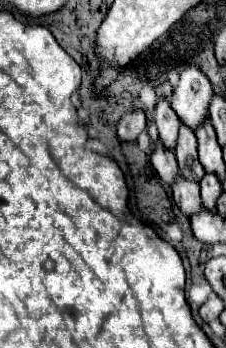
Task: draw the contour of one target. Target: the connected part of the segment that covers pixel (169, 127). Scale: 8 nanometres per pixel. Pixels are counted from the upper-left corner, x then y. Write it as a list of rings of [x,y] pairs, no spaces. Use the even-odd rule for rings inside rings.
[[[165,99],[157,101],[157,107],[155,107],[155,125],[157,125],[157,131],[159,131],[159,141],[169,151],[173,151],[175,145],[177,145],[177,133],[179,133],[179,125],[181,123],[179,123],[175,111],[169,107],[169,103]]]

